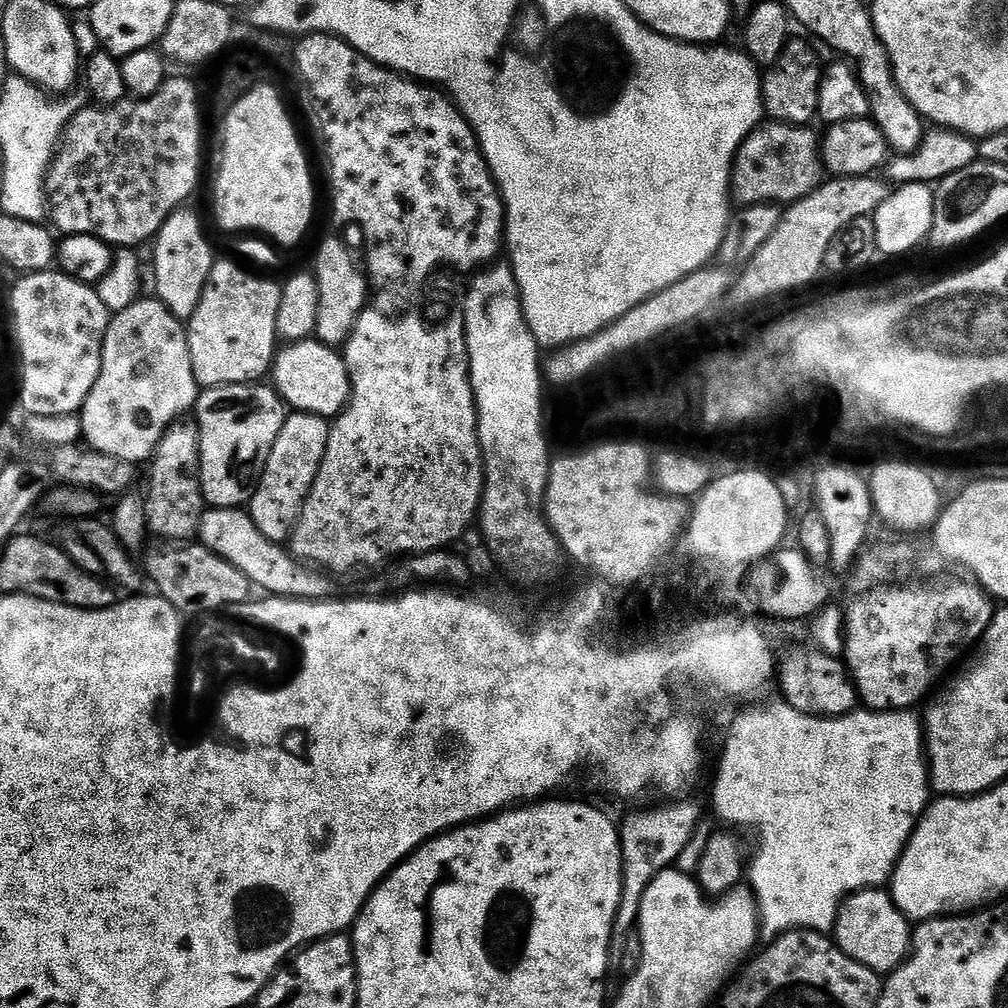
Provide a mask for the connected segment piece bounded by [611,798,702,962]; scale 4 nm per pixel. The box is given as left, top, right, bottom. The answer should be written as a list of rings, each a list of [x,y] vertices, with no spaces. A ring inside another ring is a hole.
[[[684,798],[672,802],[669,808],[656,808],[653,812],[632,812],[619,825],[620,849],[624,855],[624,885],[622,898],[618,906],[618,914],[612,927],[611,959],[619,962],[624,957],[624,944],[633,935],[640,922],[640,903],[642,894],[646,894],[646,886],[654,882],[658,873],[673,867],[676,860],[686,850],[686,842],[694,834],[694,830],[702,823],[700,808],[692,798]]]

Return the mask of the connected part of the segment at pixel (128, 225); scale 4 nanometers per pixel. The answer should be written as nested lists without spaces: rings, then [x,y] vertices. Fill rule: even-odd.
[[[175,76],[165,80],[163,86],[153,96],[125,98],[118,101],[117,104],[107,106],[84,106],[72,115],[72,121],[64,129],[63,137],[46,177],[46,212],[50,220],[52,216],[53,225],[51,224],[51,227],[57,233],[64,236],[90,234],[94,238],[102,238],[107,244],[111,244],[117,249],[135,249],[136,244],[144,244],[148,239],[149,243],[153,238],[159,236],[160,228],[165,220],[181,206],[189,203],[188,199],[195,194],[196,187],[200,184],[200,96],[196,93],[195,86],[186,77]]]

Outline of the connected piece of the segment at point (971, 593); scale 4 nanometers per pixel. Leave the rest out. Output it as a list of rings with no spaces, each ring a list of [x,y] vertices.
[[[940,580],[937,584],[904,584],[901,588],[881,586],[857,595],[857,600],[846,608],[842,656],[865,709],[874,712],[915,709],[928,688],[945,679],[944,671],[964,655],[967,657],[984,639],[992,621],[994,601],[979,584],[967,583]]]

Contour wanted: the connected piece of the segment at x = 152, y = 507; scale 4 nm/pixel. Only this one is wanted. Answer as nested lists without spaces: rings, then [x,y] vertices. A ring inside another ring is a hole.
[[[181,418],[171,424],[156,447],[156,455],[152,457],[150,467],[148,492],[144,496],[149,533],[153,537],[172,540],[164,542],[191,541],[199,533],[200,519],[206,511],[200,485],[200,431],[195,419]]]

